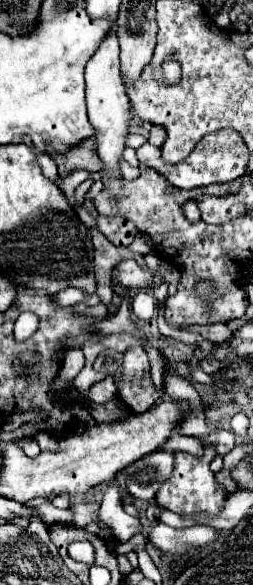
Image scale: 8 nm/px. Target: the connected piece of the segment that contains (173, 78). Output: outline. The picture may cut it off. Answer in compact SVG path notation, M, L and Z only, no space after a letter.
M165 62L163 64L163 74L165 74L169 84L177 84L179 82L179 78L181 78L179 70L181 70L181 66L177 62Z

